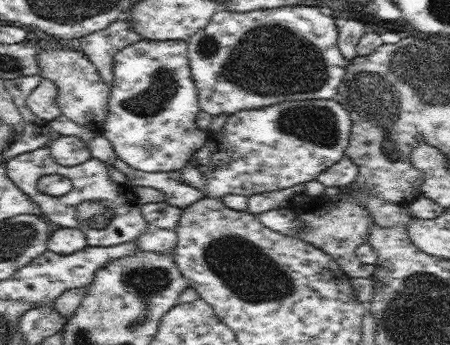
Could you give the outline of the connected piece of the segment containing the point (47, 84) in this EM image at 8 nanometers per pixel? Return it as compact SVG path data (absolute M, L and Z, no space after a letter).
M40 79L39 85L26 99L26 104L35 116L51 123L53 119L62 115L56 102L57 90L57 86L50 79Z

